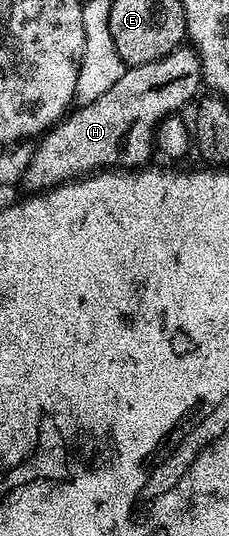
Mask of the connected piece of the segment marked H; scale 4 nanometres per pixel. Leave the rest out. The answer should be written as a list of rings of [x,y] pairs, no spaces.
[[[181,44],[166,56],[150,64],[127,67],[123,76],[110,87],[110,92],[106,92],[106,96],[98,96],[98,100],[85,106],[77,105],[51,130],[44,131],[42,137],[35,143],[30,164],[24,169],[22,186],[25,186],[28,189],[25,191],[28,192],[43,192],[54,186],[60,186],[63,182],[74,182],[77,178],[83,178],[102,170],[143,167],[151,159],[148,157],[154,154],[156,125],[163,118],[183,111],[183,106],[188,101],[191,103],[201,93],[201,90],[200,58],[196,55],[195,49],[188,44]]]

